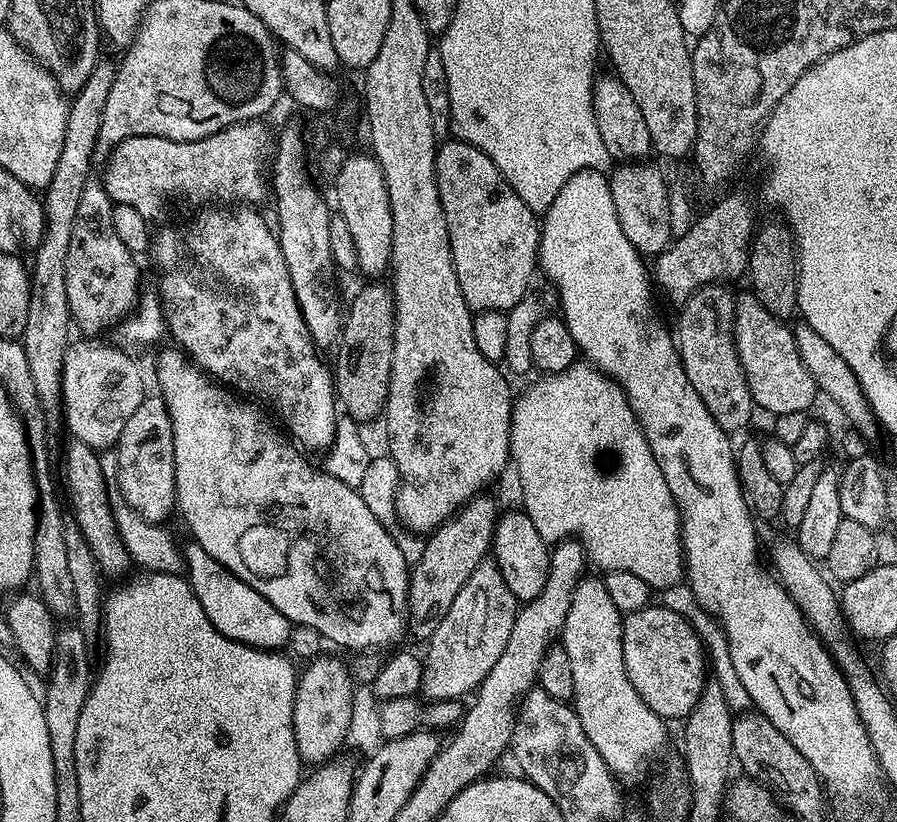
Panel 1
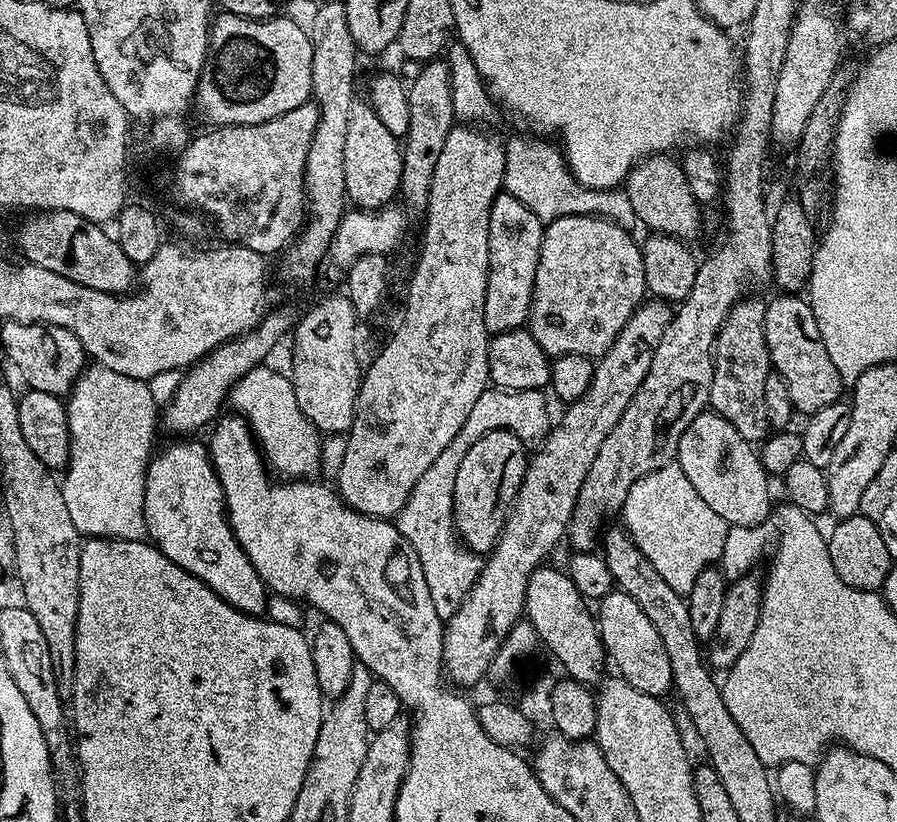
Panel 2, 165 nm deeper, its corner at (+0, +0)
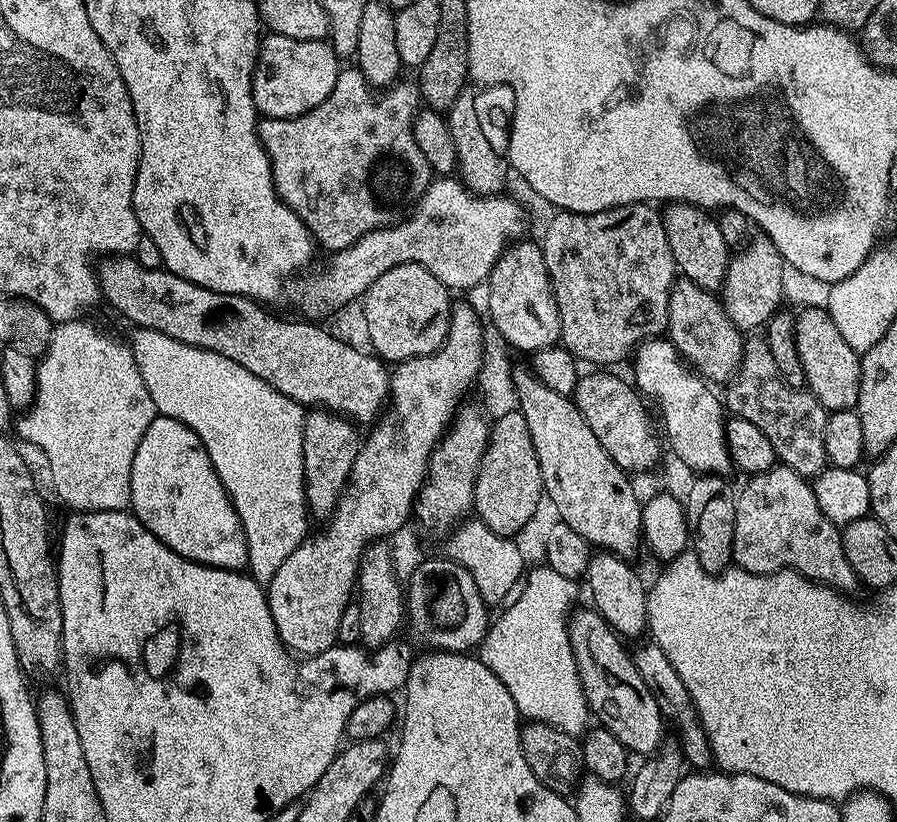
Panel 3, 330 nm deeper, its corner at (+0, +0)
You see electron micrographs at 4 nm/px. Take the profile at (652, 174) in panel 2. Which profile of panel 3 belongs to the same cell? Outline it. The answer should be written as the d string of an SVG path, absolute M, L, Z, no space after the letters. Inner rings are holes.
M672 202L665 208L668 209L663 209L662 212L664 229L679 275L685 280L702 286L707 292L723 289L730 250L726 246L726 238L722 238L722 230L718 230L716 225L717 217L692 204Z

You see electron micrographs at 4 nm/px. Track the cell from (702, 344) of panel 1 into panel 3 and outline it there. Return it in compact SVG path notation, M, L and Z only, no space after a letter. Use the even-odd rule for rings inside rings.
M745 339L740 371L732 377L726 391L728 393L723 393L722 400L727 411L735 418L754 422L754 426L770 438L770 446L774 446L776 459L783 467L805 478L814 478L824 471L828 464L824 435L829 413L811 392L804 388L791 388L778 375L767 339Z

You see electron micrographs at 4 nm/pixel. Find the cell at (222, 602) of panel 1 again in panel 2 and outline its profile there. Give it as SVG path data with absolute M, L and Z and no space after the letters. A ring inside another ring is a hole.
M196 438L177 440L180 441L172 443L149 461L143 506L149 539L172 562L194 574L203 584L208 584L228 604L248 615L263 615L264 608L266 610L268 606L268 589L229 526L224 491L212 464L211 453L207 445L196 441Z

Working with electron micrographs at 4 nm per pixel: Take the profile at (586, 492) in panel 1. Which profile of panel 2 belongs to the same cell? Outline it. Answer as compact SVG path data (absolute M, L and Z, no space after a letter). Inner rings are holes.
M673 462L646 474L630 486L622 509L622 527L646 556L650 566L666 578L670 590L686 594L702 570L713 567L725 549L730 525L714 514L690 486L690 478Z

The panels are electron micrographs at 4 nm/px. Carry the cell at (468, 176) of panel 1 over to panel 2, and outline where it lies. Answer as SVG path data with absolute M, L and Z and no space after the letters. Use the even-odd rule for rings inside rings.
M507 194L496 197L490 214L490 262L484 317L489 333L509 332L525 327L532 309L534 274L538 270L545 225L518 198Z

